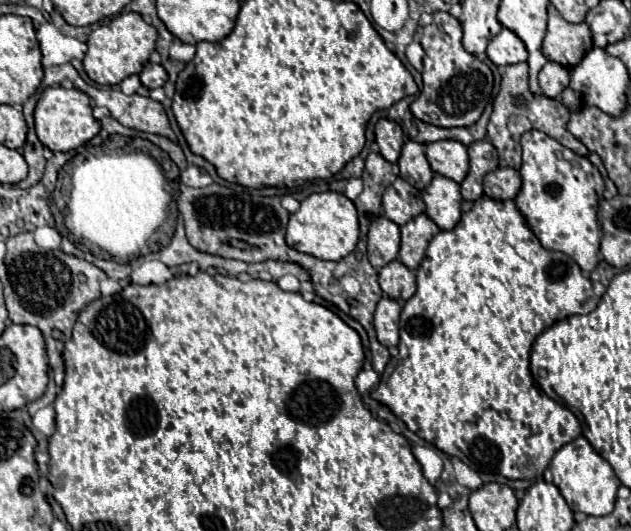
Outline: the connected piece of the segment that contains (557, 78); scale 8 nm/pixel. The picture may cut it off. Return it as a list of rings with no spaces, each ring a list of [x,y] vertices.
[[[547,62],[539,72],[539,86],[543,96],[559,98],[563,88],[569,84],[569,70],[557,62]]]

